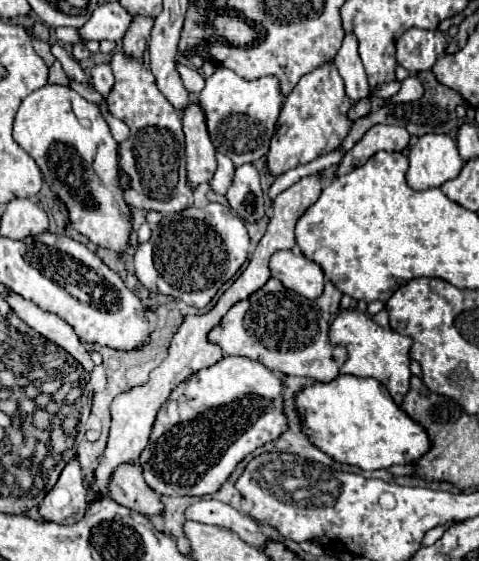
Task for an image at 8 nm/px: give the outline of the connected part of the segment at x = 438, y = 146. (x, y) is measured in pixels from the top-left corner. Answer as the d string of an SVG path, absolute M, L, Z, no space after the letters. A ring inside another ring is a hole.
M425 135L419 137L409 149L407 185L423 191L441 187L455 179L463 167L463 159L457 153L457 145L449 135Z

